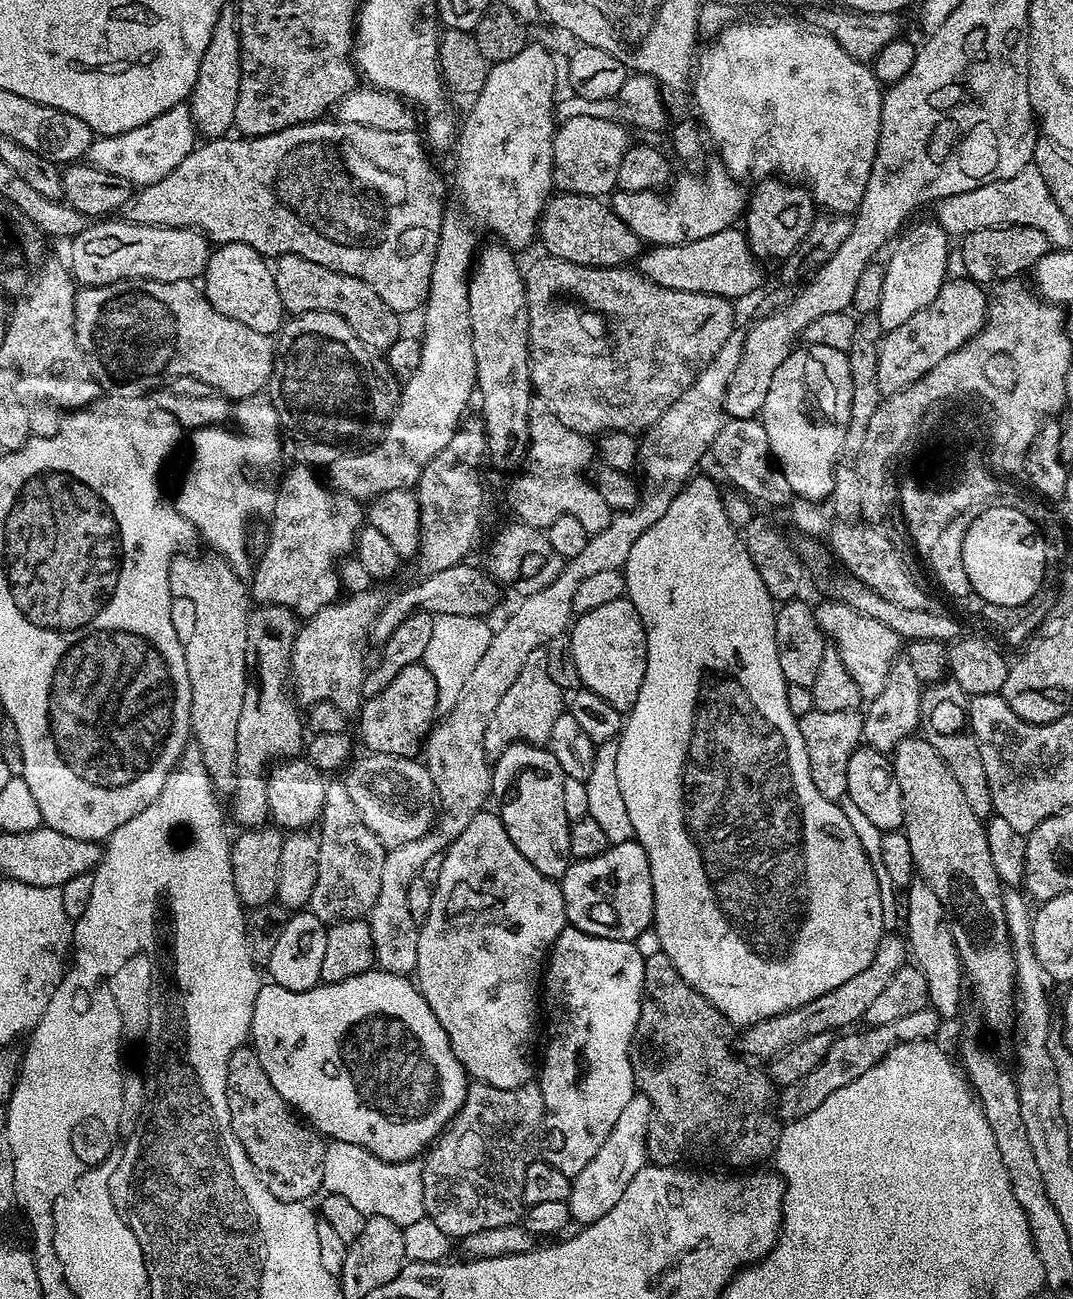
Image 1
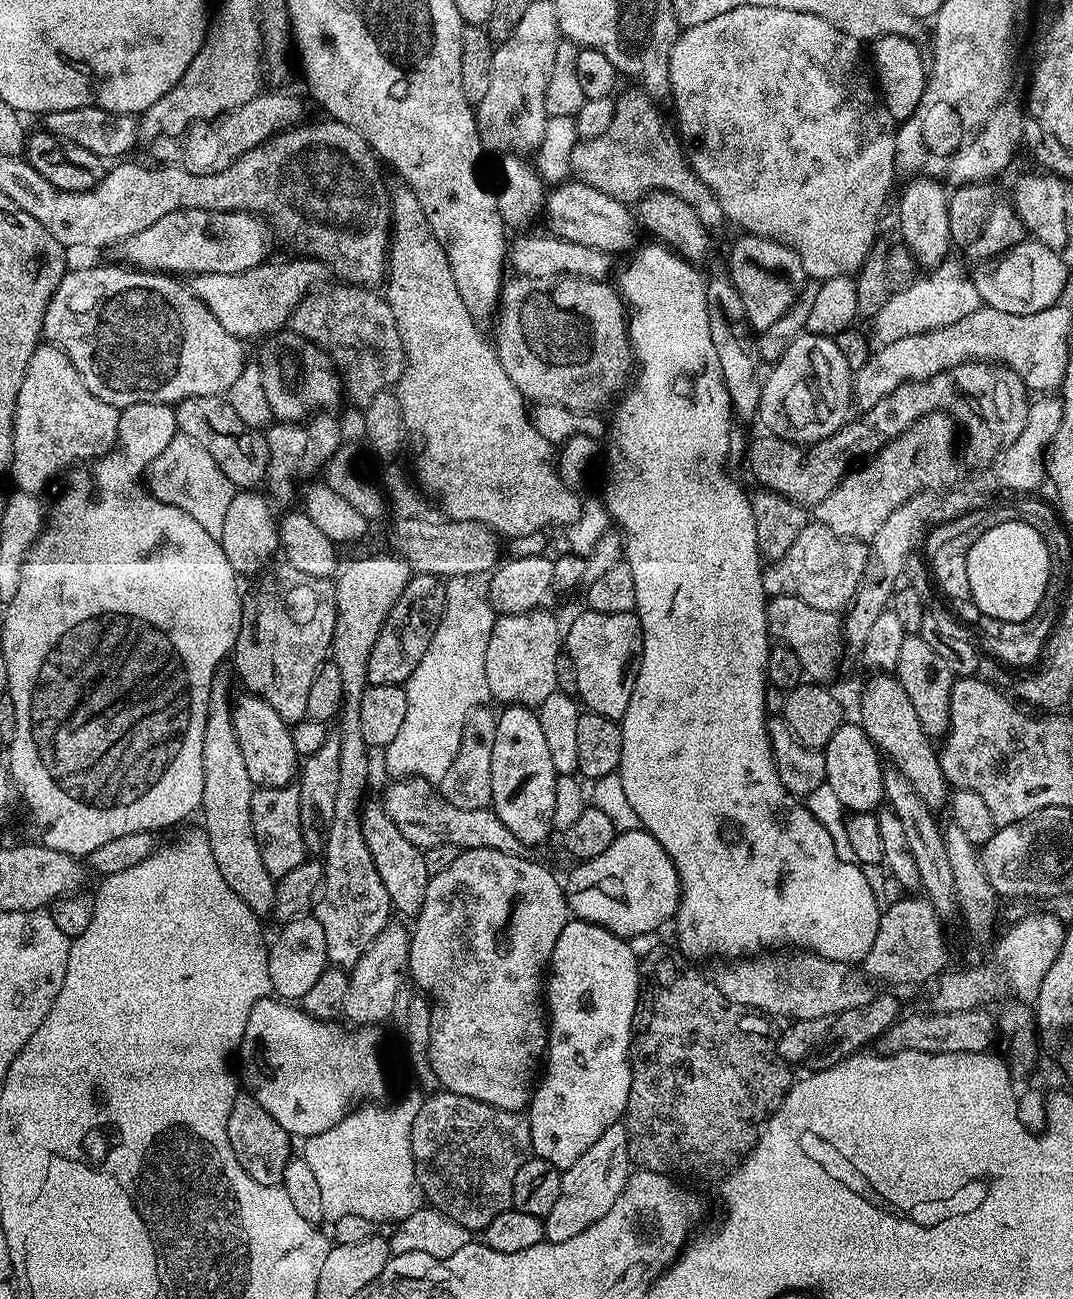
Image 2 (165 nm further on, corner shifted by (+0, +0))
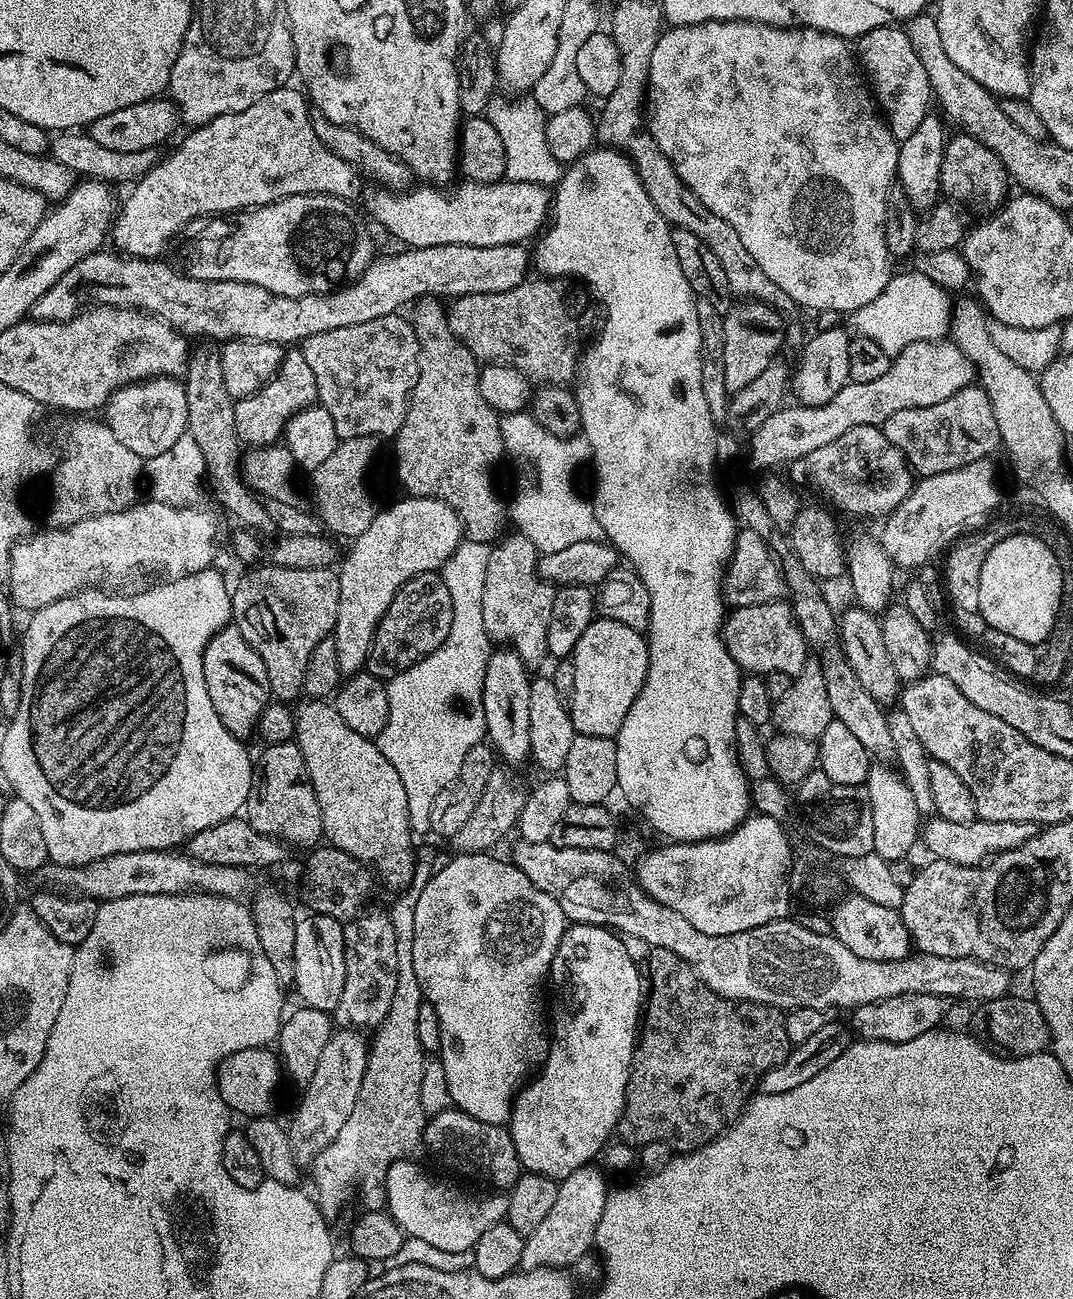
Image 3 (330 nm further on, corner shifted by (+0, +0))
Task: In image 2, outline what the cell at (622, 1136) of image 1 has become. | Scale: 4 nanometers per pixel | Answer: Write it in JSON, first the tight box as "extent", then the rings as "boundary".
{"extent":[543,1122,630,1244],"boundary":[[[617,1122],[574,1162],[574,1166],[563,1169],[562,1190],[558,1194],[558,1202],[554,1202],[554,1210],[543,1217],[544,1240],[550,1244],[567,1242],[569,1238],[574,1238],[577,1234],[582,1234],[598,1218],[618,1202],[618,1194],[630,1183],[630,1161],[628,1158],[628,1129],[623,1123]]]}

